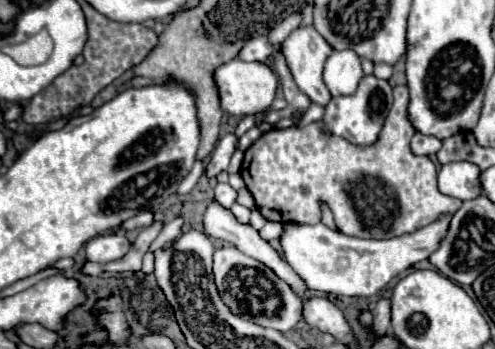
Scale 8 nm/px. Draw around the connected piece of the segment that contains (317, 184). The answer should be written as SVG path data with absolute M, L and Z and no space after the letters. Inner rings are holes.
M398 85L394 87L394 105L388 113L388 119L382 127L382 135L376 145L370 147L354 147L342 137L330 135L324 131L324 123L312 123L306 127L288 127L288 129L272 129L262 133L258 141L244 153L240 175L252 193L258 211L268 221L282 221L282 223L308 223L316 225L320 221L320 207L318 201L326 201L334 213L336 229L344 235L354 237L372 237L372 239L390 239L396 235L404 235L424 227L438 219L444 213L456 213L460 207L460 199L444 195L438 191L436 183L436 167L428 157L416 157L410 151L410 139L416 129L408 117L408 87Z

